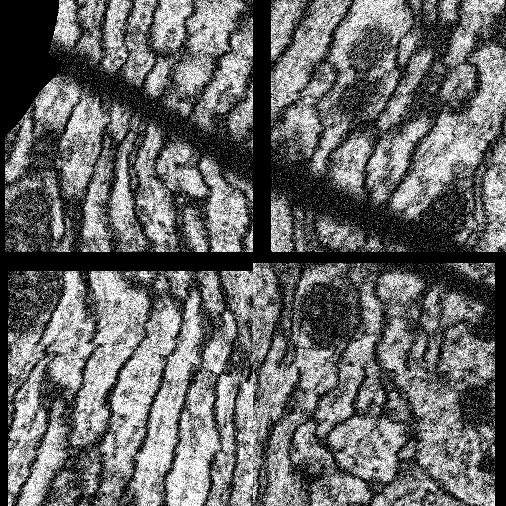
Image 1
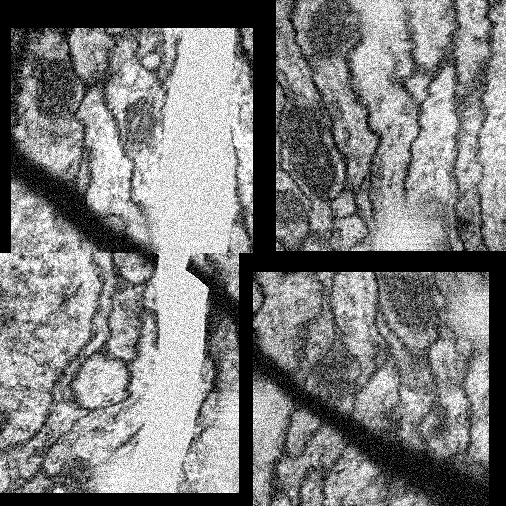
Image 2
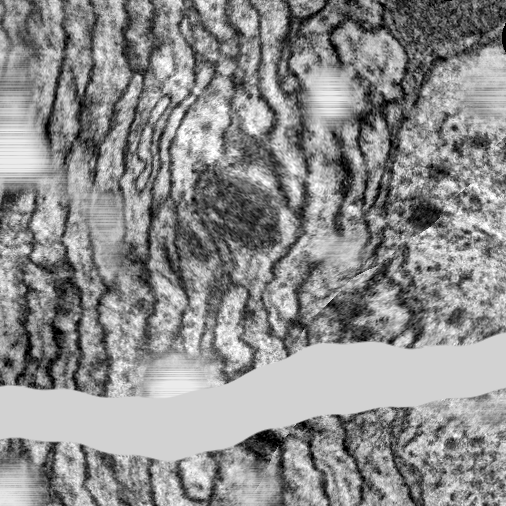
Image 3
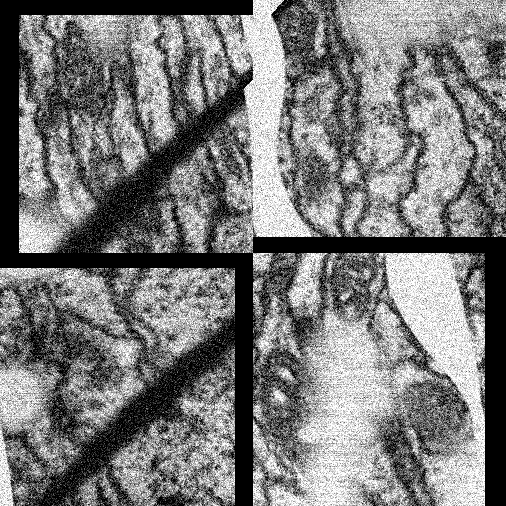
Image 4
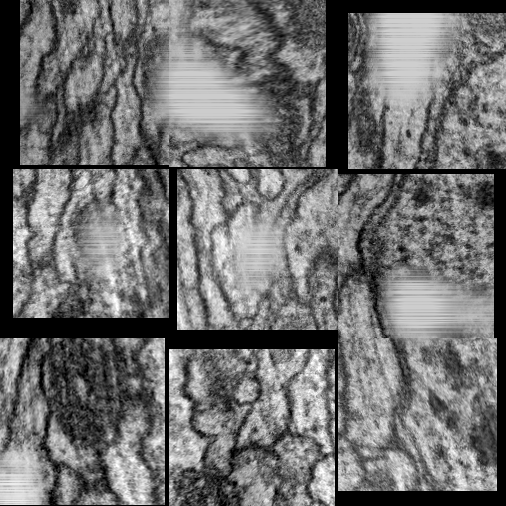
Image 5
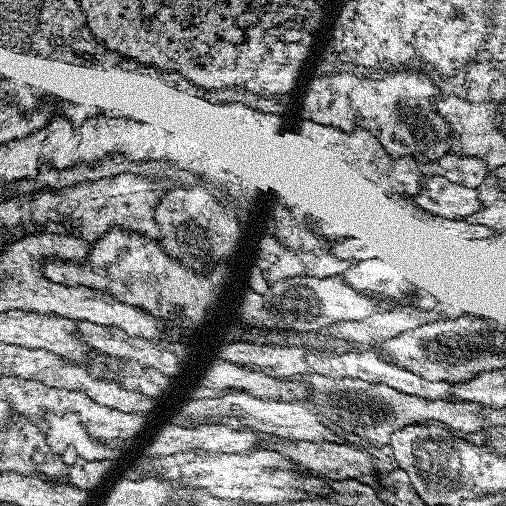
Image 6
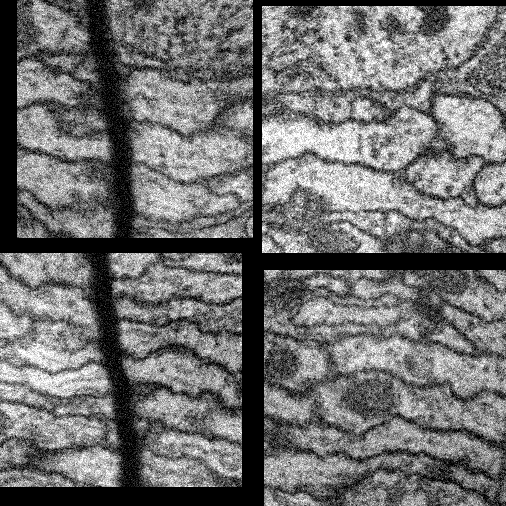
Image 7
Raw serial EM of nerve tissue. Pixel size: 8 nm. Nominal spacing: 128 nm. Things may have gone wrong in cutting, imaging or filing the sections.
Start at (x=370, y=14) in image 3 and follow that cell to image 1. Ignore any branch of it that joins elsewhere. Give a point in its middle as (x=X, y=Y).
(x=331, y=490)

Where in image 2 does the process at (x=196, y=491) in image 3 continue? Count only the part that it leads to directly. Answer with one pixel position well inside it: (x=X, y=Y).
(x=344, y=204)

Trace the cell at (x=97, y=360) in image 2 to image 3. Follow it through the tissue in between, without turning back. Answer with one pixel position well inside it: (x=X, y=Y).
(x=370, y=61)

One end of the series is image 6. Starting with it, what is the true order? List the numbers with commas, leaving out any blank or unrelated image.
6, 4, 5, 7, 3, 1, 2

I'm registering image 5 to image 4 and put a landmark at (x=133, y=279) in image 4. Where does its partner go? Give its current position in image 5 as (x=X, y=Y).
(x=416, y=461)

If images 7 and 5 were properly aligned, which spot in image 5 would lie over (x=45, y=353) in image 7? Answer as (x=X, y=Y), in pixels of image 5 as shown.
(x=57, y=400)

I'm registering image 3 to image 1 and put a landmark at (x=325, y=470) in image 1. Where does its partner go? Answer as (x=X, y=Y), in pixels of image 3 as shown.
(x=332, y=45)

